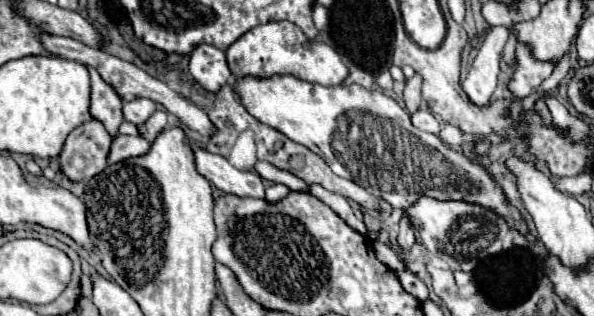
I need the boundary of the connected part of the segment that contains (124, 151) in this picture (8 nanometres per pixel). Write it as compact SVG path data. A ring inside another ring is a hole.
M118 135L112 141L112 149L110 149L108 161L110 163L118 163L118 161L124 161L124 159L130 159L130 157L144 155L144 153L148 153L148 149L150 149L150 143L144 137Z

